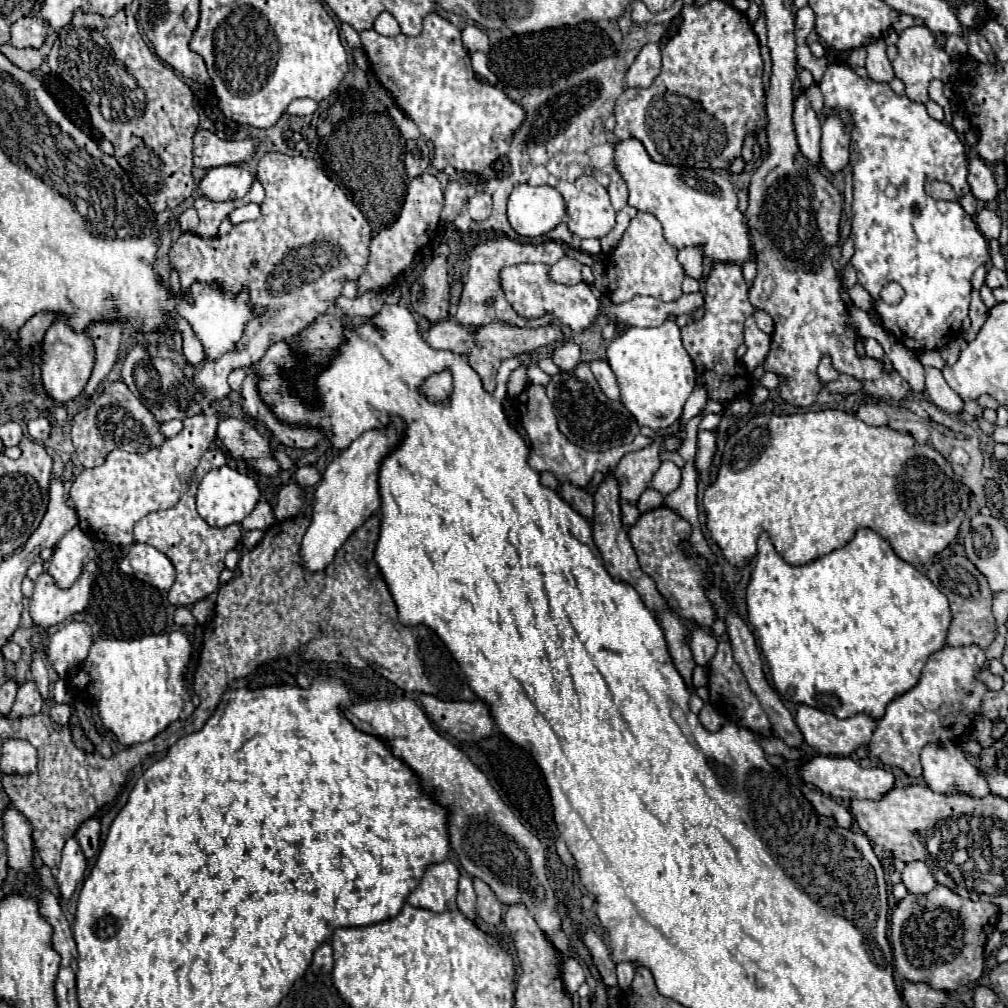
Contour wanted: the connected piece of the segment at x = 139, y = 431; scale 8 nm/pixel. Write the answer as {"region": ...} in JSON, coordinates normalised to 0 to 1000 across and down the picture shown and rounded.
{"region":[[[122,378],[106,382],[106,386],[102,386],[102,390],[90,400],[90,404],[74,412],[74,416],[70,418],[70,432],[82,463],[100,461],[104,451],[112,445],[144,449],[146,445],[164,438],[164,434],[158,430],[158,420],[152,416],[148,406],[140,402],[140,398],[128,388],[128,384],[124,384]]]}

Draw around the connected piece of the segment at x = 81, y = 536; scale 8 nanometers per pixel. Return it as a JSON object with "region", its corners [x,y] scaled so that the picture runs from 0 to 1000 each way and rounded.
{"region":[[[72,523],[53,547],[47,568],[55,574],[57,582],[68,584],[80,570],[84,551],[92,545],[92,537],[78,523]]]}

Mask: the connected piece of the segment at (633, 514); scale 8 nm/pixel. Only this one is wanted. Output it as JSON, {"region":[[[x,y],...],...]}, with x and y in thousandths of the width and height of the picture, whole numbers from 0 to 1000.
{"region":[[[616,497],[616,513],[618,513],[618,521],[626,523],[634,513],[634,505],[622,497]]]}

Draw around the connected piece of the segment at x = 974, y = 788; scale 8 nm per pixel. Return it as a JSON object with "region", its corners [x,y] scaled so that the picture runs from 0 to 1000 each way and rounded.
{"region":[[[949,735],[920,737],[914,745],[914,759],[916,759],[916,773],[918,773],[920,781],[924,781],[928,787],[955,785],[957,789],[963,789],[963,791],[977,791],[981,787],[981,779],[975,773],[973,765],[957,751],[957,747]]]}

